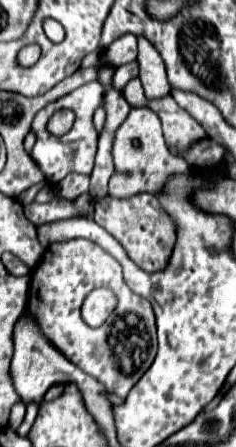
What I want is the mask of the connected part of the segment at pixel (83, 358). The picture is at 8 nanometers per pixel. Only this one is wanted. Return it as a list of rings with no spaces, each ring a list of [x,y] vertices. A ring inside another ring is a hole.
[[[67,239],[67,241],[55,241],[47,247],[41,263],[35,267],[33,277],[31,277],[31,289],[29,289],[29,303],[27,309],[41,321],[39,325],[47,331],[47,337],[67,355],[71,363],[75,363],[81,371],[87,375],[95,377],[109,393],[115,393],[117,397],[127,397],[131,387],[143,377],[147,367],[153,363],[157,355],[157,327],[155,327],[155,315],[151,309],[151,303],[139,295],[135,295],[123,281],[121,265],[105,253],[97,243],[89,239]],[[99,287],[107,287],[115,293],[119,299],[117,307],[113,309],[111,317],[101,325],[91,329],[83,319],[81,319],[81,305],[85,297]]]

